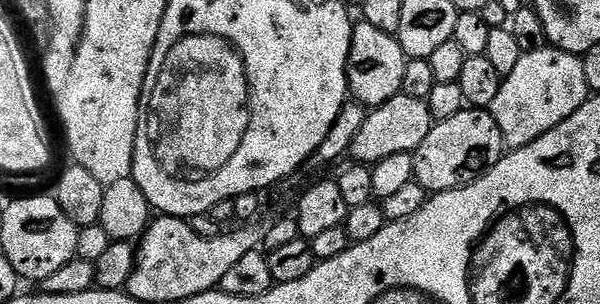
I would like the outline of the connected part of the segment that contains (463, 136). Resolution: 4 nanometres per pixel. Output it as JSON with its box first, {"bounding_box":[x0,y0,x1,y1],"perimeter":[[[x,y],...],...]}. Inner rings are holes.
{"bounding_box":[412,107,506,194],"perimeter":[[[461,107],[461,112],[448,116],[445,120],[437,119],[432,125],[430,134],[422,146],[418,146],[412,153],[414,158],[414,180],[421,184],[430,194],[454,190],[466,186],[477,180],[483,172],[487,172],[506,155],[506,145],[502,138],[502,130],[498,130],[498,122],[494,122],[491,111],[487,108]]]}

